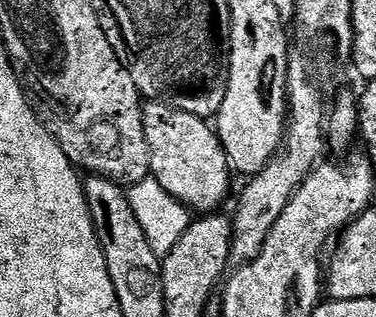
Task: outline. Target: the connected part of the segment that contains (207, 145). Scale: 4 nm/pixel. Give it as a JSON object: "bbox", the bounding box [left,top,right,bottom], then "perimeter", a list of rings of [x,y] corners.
{"bbox":[142,102,232,213],"perimeter":[[[147,102],[142,109],[144,137],[148,137],[150,174],[164,185],[176,201],[194,213],[214,213],[230,191],[232,168],[218,139],[218,132],[207,120],[184,113],[164,103]]]}

